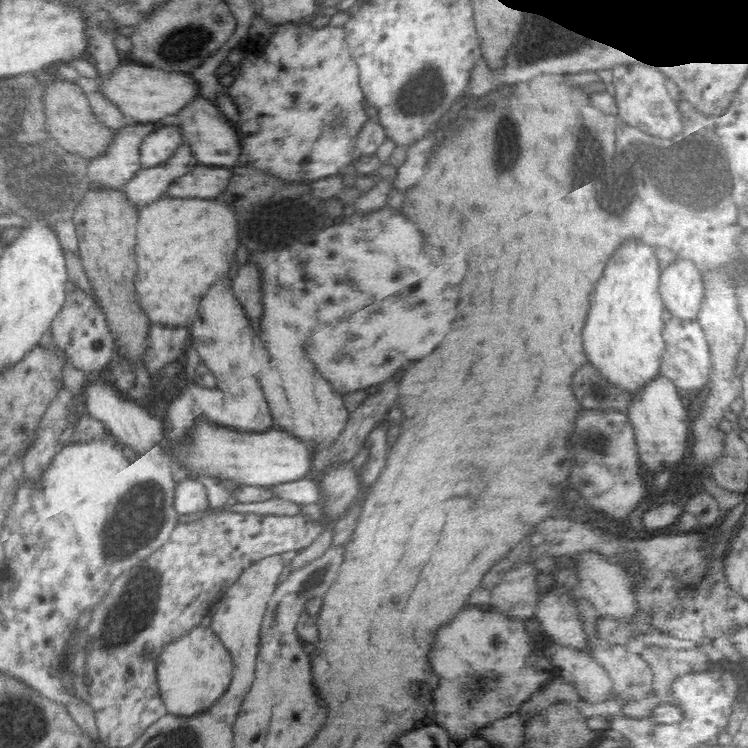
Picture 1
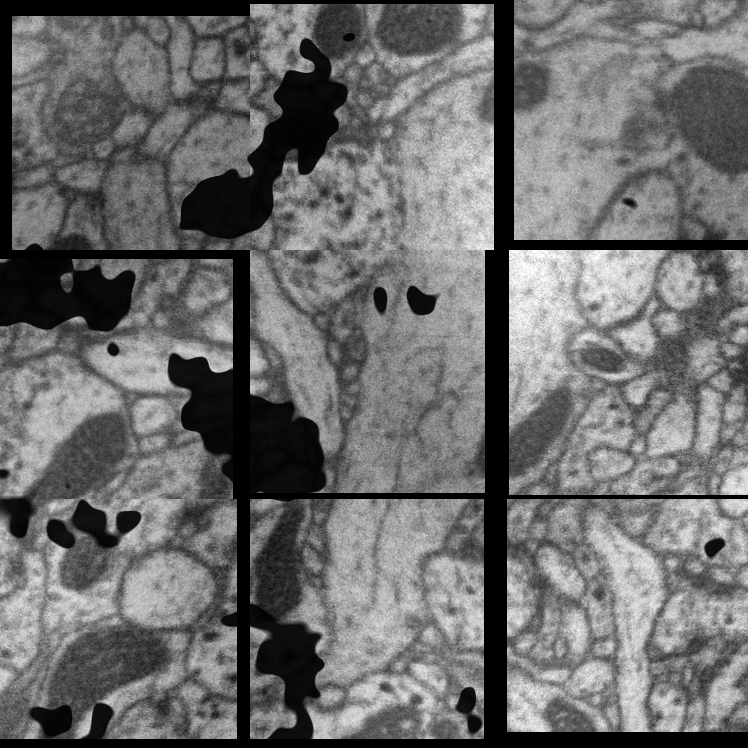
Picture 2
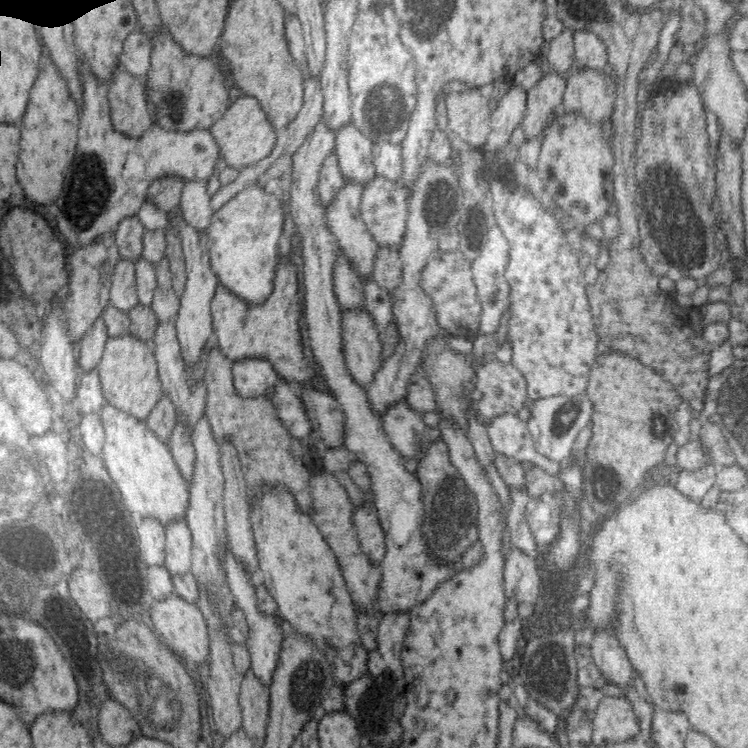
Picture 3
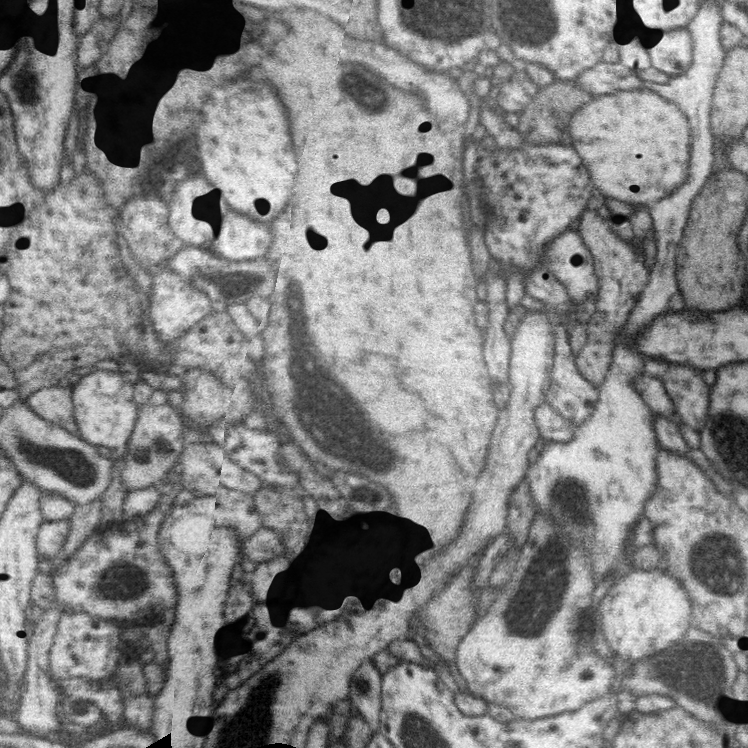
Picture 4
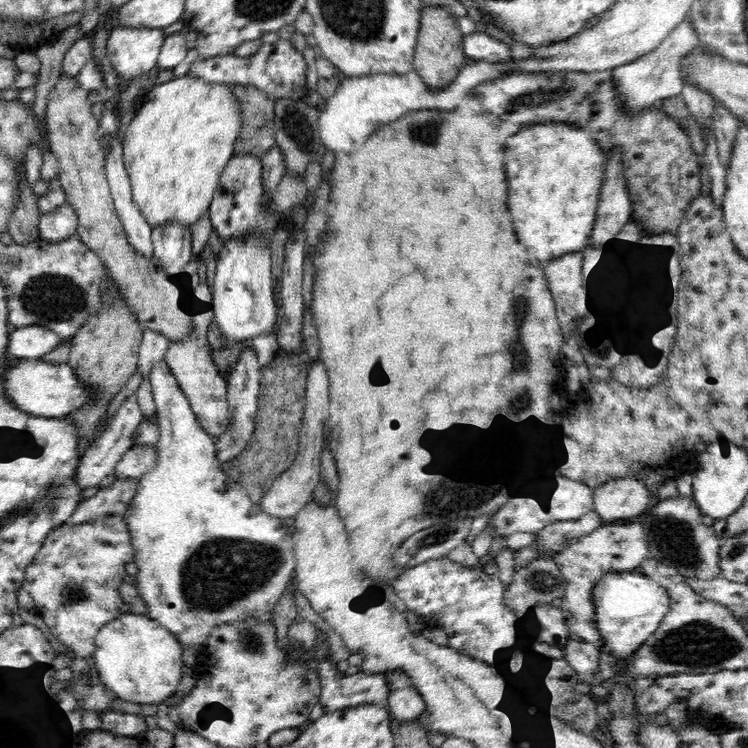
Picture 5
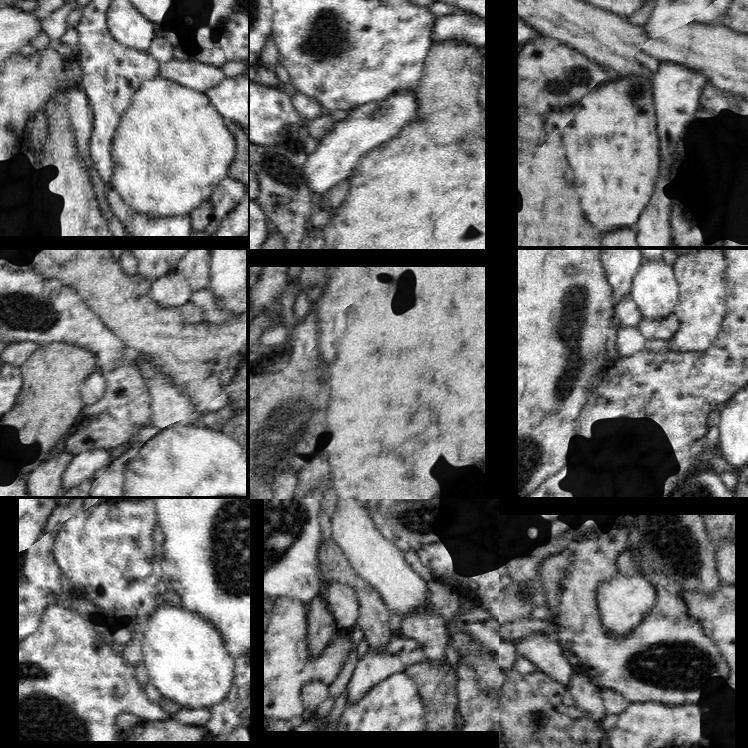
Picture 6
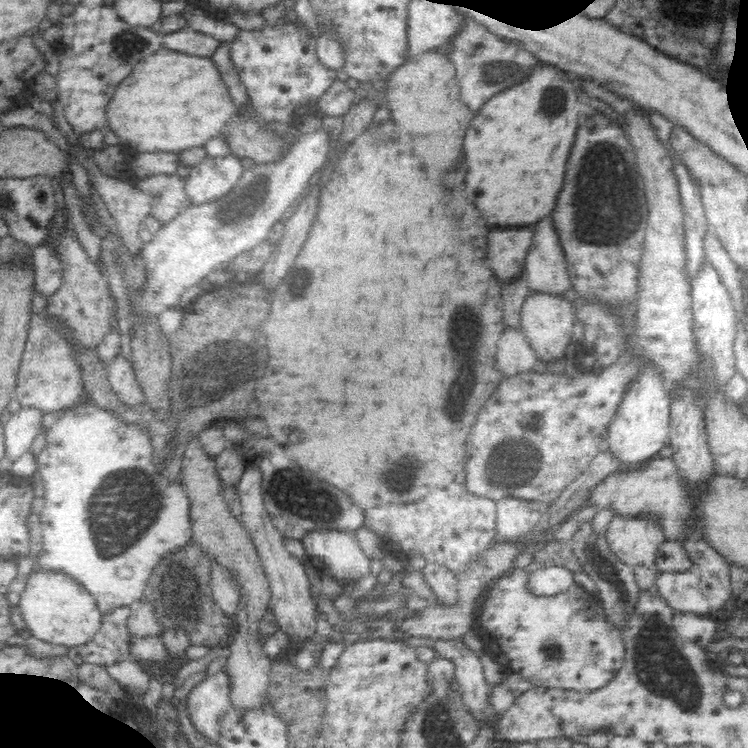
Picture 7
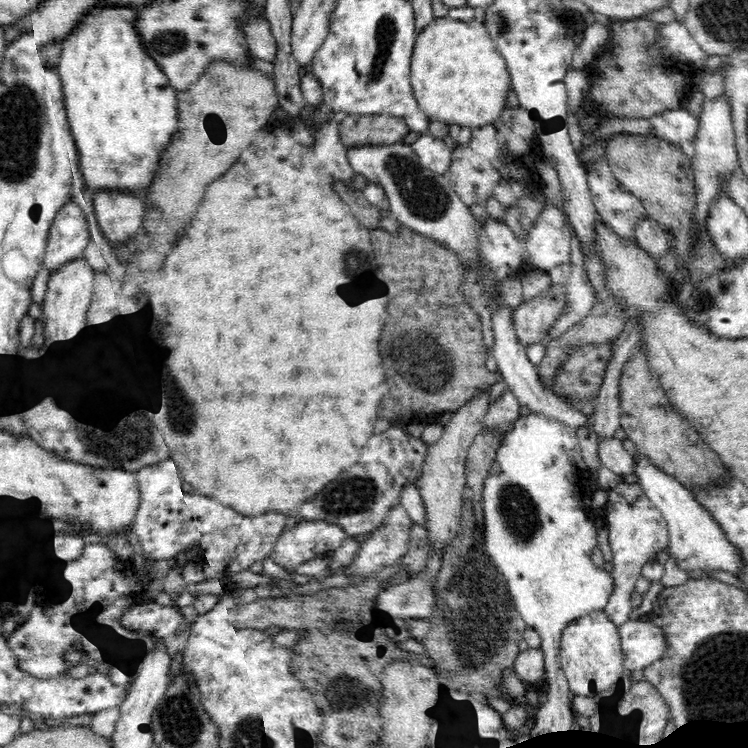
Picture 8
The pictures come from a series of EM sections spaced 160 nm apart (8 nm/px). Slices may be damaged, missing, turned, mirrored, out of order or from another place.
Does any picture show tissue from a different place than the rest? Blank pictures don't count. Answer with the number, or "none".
3

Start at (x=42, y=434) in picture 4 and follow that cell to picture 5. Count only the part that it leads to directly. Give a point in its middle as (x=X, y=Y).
(x=742, y=556)

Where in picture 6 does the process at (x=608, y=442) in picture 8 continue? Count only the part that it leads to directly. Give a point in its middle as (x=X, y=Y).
(x=81, y=468)

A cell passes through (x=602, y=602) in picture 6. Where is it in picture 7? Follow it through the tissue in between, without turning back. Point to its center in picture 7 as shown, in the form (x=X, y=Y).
(x=546, y=581)

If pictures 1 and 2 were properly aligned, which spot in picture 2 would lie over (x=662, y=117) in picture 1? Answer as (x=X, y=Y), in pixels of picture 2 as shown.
(x=745, y=47)

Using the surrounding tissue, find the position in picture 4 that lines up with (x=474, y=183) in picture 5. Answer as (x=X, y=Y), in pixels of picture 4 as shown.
(x=322, y=150)

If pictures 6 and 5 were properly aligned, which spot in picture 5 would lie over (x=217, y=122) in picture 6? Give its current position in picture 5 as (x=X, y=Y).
(x=234, y=92)

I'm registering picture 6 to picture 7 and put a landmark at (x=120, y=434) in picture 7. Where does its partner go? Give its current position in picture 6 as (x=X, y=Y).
(x=209, y=465)

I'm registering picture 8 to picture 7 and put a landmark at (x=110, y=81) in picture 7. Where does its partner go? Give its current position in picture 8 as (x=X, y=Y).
(x=518, y=57)

